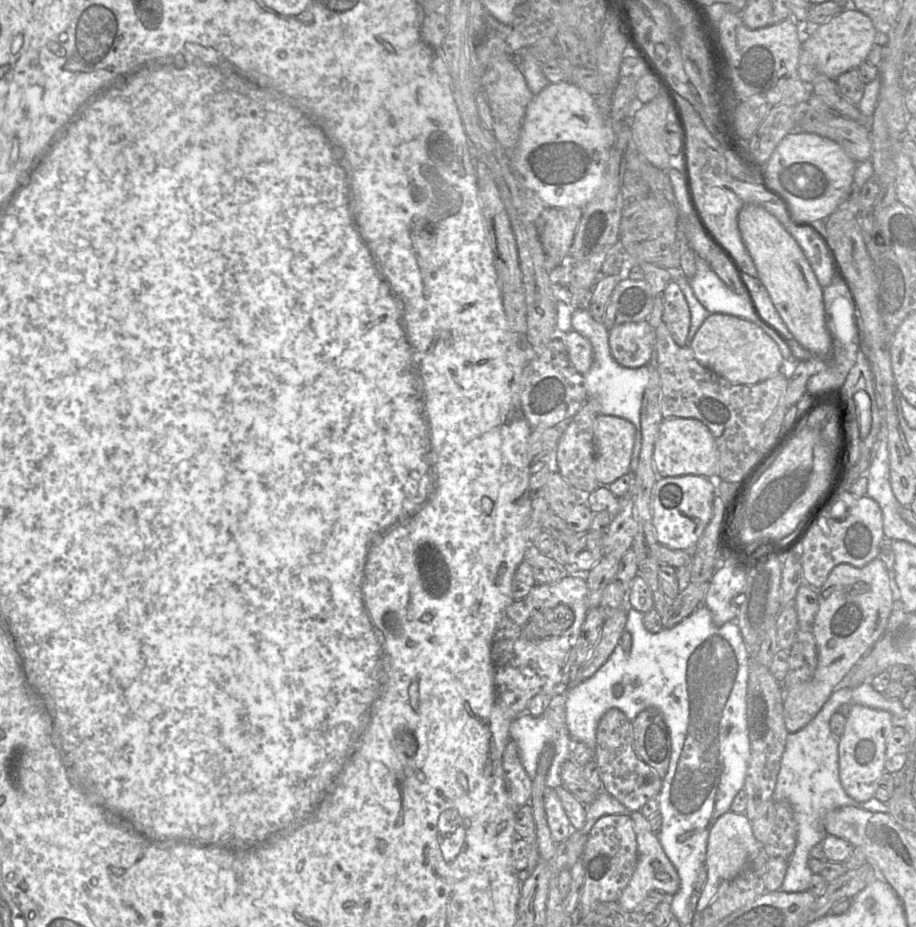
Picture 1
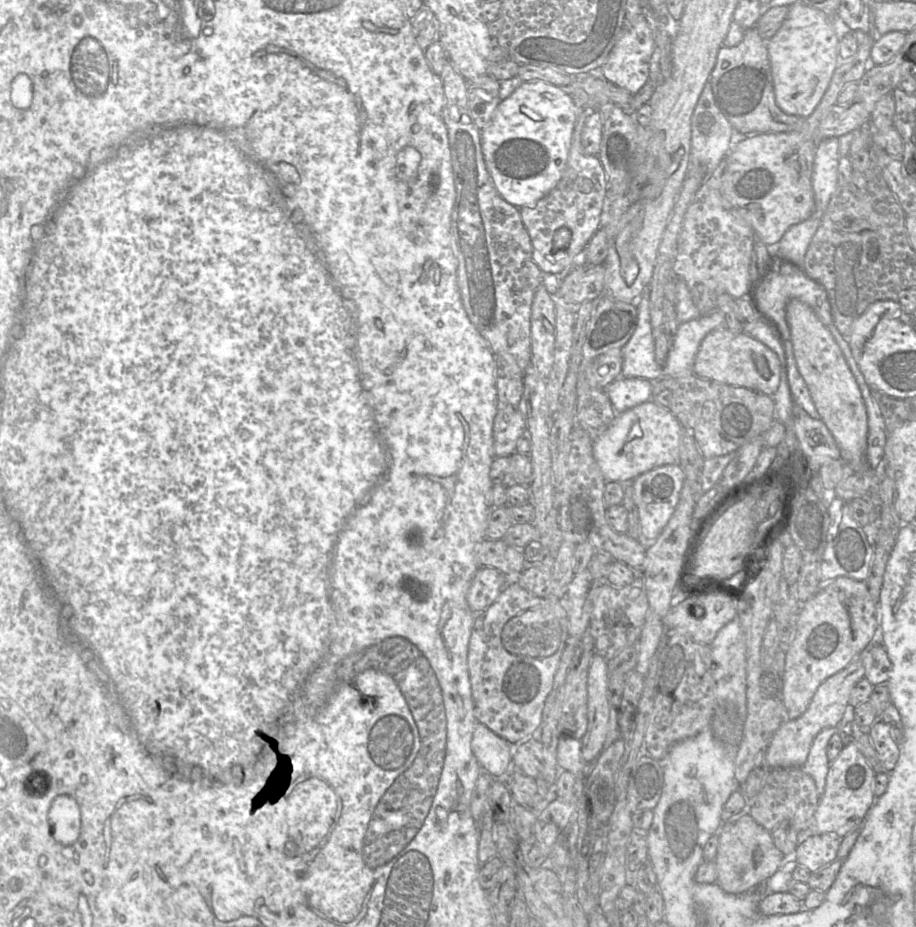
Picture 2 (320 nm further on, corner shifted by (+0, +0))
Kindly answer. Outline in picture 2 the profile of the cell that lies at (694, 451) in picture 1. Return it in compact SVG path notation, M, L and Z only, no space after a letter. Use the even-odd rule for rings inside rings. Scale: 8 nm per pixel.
M647 401L623 413L592 444L593 456L606 482L631 484L640 475L658 467L679 465L680 438L683 427L666 408Z

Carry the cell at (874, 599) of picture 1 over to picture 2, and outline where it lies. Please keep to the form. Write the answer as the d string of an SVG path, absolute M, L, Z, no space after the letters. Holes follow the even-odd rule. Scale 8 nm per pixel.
M840 576L819 583L819 591L805 602L800 610L795 635L789 645L784 645L786 664L781 698L788 719L796 719L807 709L818 687L830 676L844 669L872 640L877 628L877 604L873 601L866 581Z

